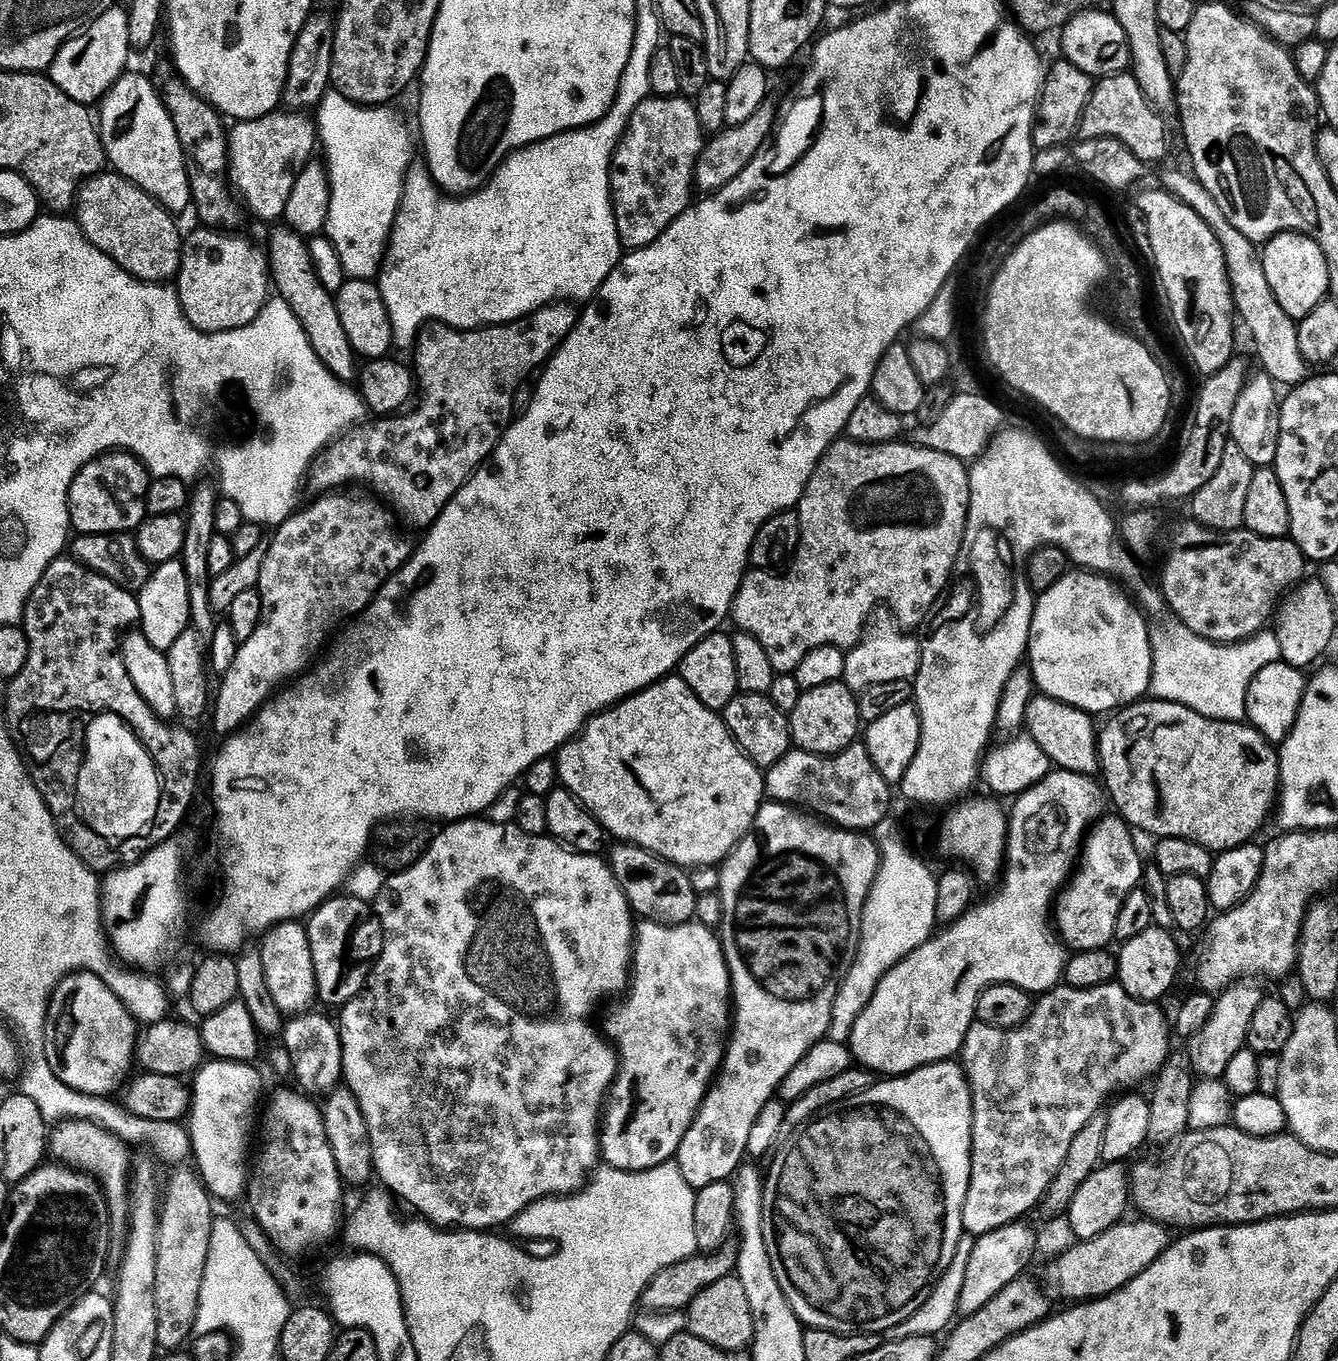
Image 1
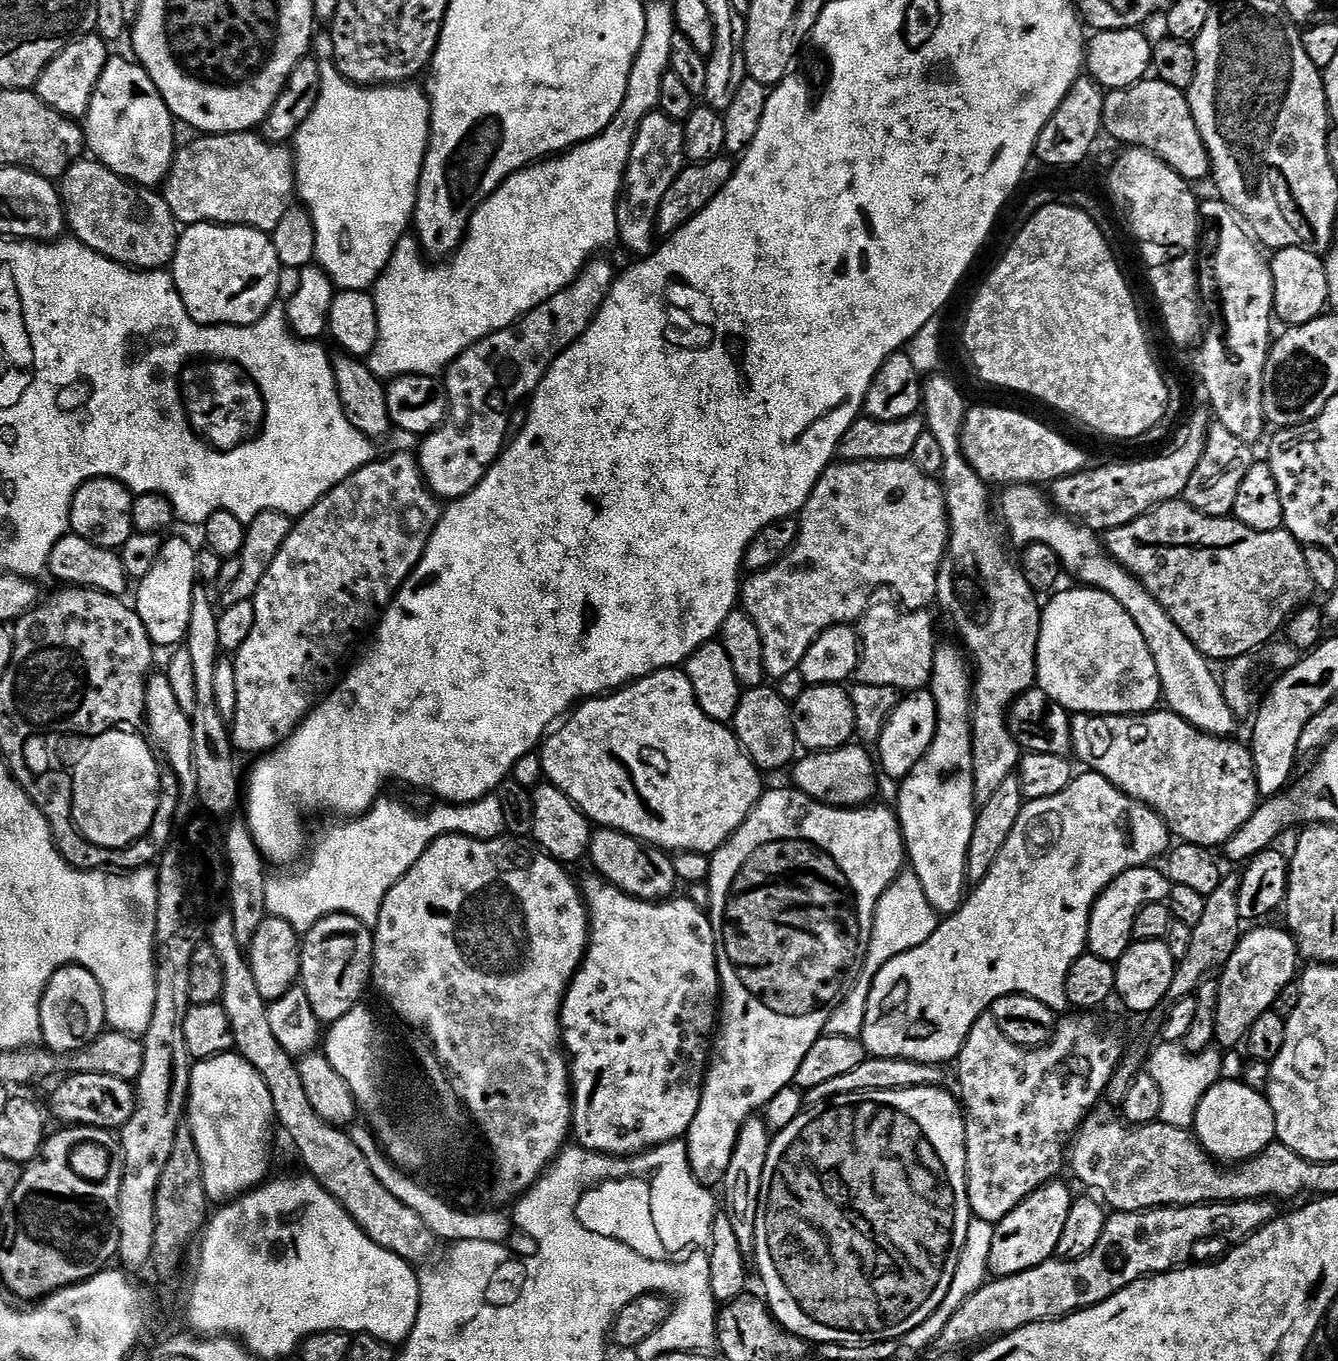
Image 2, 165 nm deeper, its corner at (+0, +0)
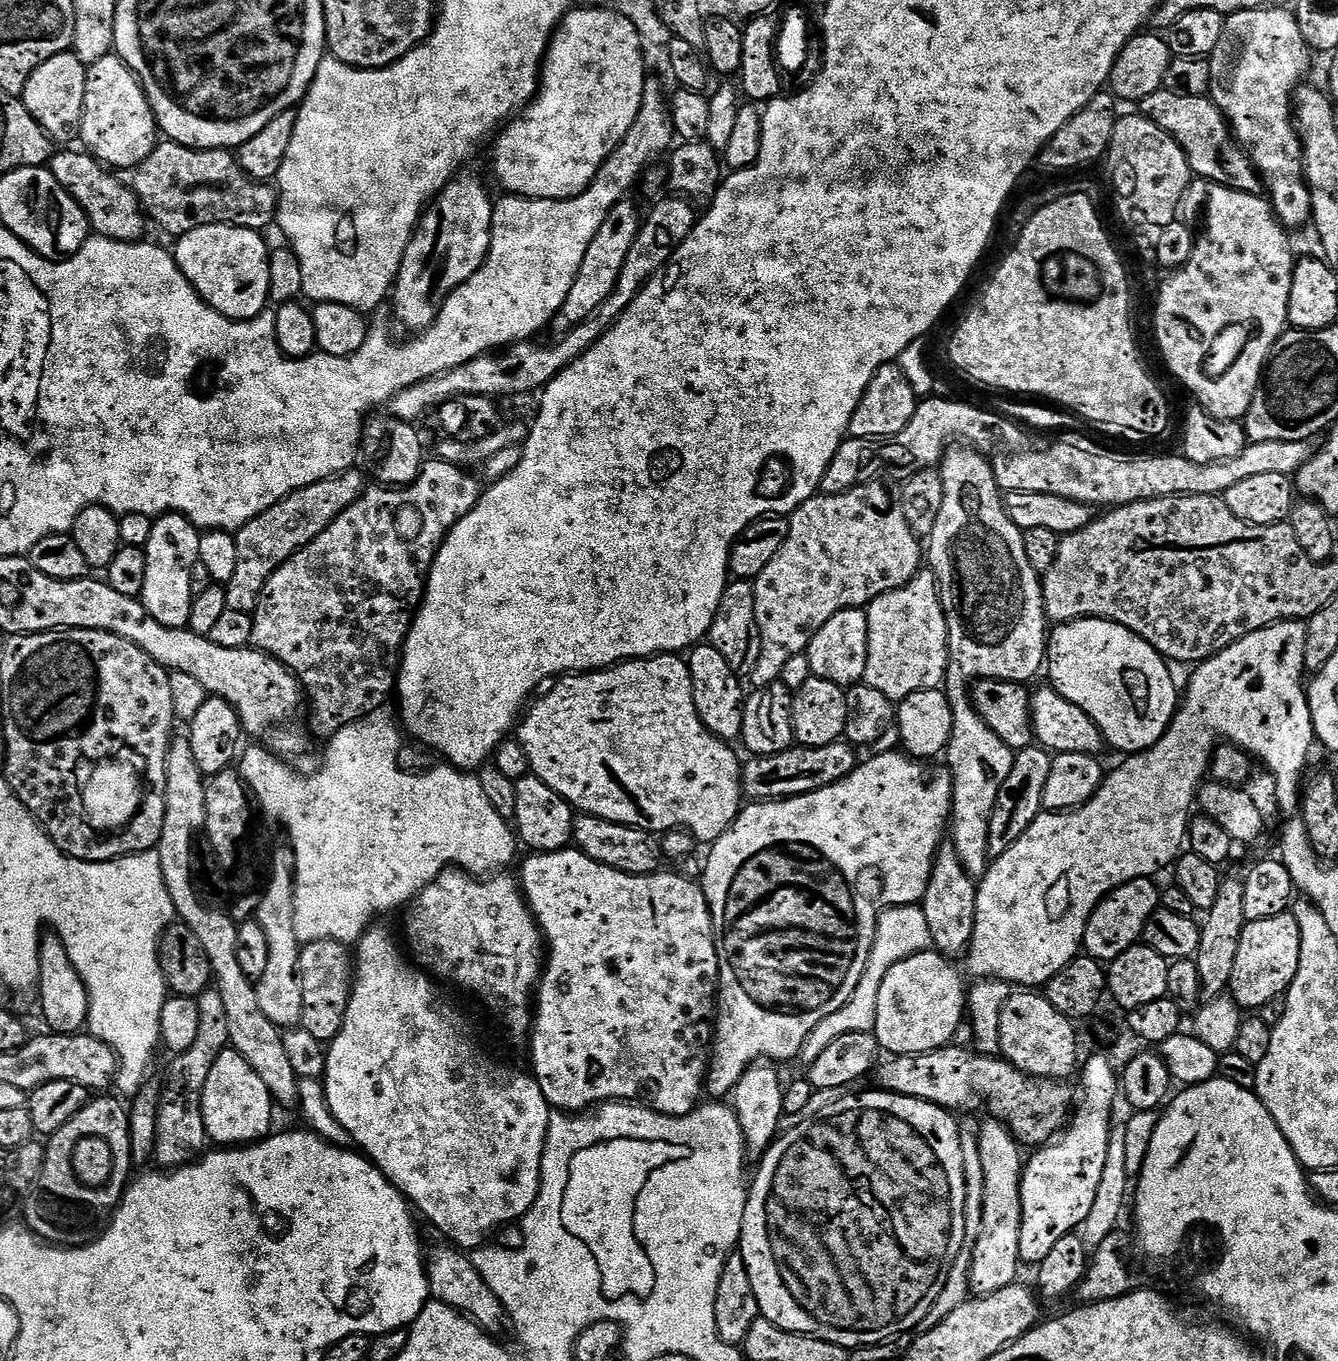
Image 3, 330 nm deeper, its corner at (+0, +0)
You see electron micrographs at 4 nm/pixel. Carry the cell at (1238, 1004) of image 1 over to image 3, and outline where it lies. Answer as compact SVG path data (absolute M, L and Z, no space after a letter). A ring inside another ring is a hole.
M1291 911L1274 918L1249 920L1242 930L1242 942L1238 942L1238 958L1234 958L1234 974L1230 985L1232 999L1241 1009L1258 1010L1270 1002L1270 998L1285 995L1298 974L1299 953L1298 922Z

